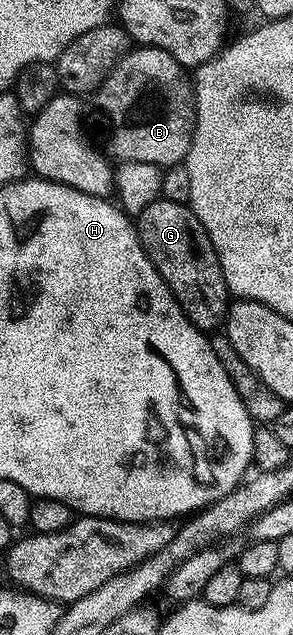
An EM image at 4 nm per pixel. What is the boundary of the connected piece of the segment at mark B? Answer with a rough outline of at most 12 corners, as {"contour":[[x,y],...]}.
{"contour":[[134,46],[95,92],[114,160],[184,163],[197,124],[186,68]]}

